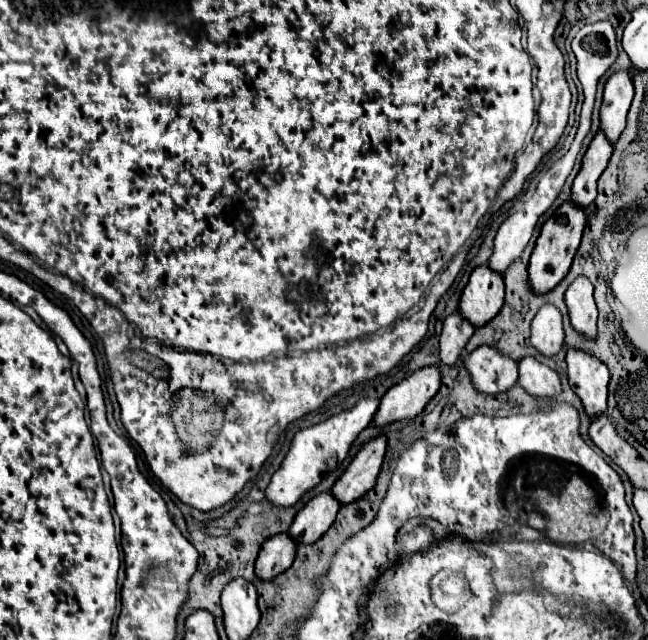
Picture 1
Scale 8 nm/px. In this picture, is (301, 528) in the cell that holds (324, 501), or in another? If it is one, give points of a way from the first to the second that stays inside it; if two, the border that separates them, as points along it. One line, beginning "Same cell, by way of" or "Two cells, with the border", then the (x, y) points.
Same cell, by way of (300, 527)

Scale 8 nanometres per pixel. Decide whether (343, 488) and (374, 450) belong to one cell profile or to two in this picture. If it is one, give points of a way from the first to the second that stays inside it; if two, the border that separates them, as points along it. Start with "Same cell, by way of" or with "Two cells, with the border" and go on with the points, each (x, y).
Same cell, by way of (359, 467)

